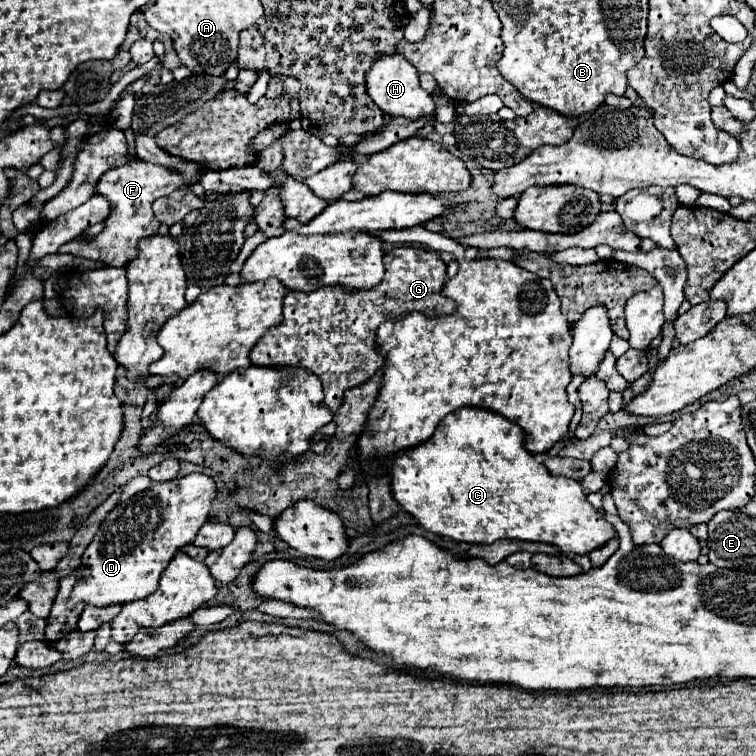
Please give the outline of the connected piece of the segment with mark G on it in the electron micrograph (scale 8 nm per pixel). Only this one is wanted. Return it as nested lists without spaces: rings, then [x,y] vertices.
[[[396,248],[384,256],[384,278],[378,286],[366,292],[344,292],[338,286],[318,288],[314,292],[288,292],[284,298],[284,318],[278,326],[270,328],[262,340],[250,352],[250,360],[254,366],[274,366],[274,368],[304,368],[310,374],[316,374],[322,380],[326,406],[336,412],[342,404],[344,392],[364,384],[382,368],[382,360],[376,360],[376,344],[374,336],[378,326],[394,316],[406,312],[420,312],[424,316],[446,316],[456,310],[456,302],[442,296],[442,286],[446,282],[446,264],[432,250],[420,248]]]

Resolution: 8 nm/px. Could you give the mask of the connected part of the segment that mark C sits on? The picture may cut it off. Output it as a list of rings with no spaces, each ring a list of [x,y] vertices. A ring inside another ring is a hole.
[[[460,408],[448,414],[430,440],[396,454],[392,462],[392,494],[426,530],[456,542],[490,544],[502,538],[516,538],[554,544],[558,552],[574,556],[588,554],[616,536],[614,526],[586,500],[580,482],[564,476],[550,476],[546,466],[536,462],[536,458],[522,448],[522,428],[482,408]]]

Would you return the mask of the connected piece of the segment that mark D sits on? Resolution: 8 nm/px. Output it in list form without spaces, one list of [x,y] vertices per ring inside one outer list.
[[[188,474],[184,478],[154,484],[152,488],[118,504],[100,524],[94,540],[82,554],[86,574],[76,582],[68,608],[78,602],[86,606],[114,606],[142,600],[158,588],[160,574],[174,554],[190,544],[206,524],[216,486],[206,474]]]

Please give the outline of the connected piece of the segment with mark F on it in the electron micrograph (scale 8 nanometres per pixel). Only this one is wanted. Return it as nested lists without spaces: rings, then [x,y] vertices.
[[[138,160],[138,164],[126,164],[122,168],[112,168],[98,182],[98,194],[106,196],[112,202],[112,216],[106,218],[104,230],[88,244],[72,240],[72,242],[66,242],[58,252],[82,256],[82,258],[90,258],[90,260],[100,260],[108,266],[126,266],[130,262],[130,258],[136,254],[138,240],[158,232],[160,222],[156,220],[156,216],[152,212],[152,202],[156,198],[162,198],[178,188],[186,188],[186,186],[188,186],[188,182],[176,170],[166,168],[162,164]]]

